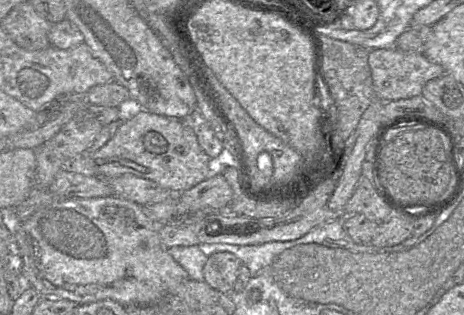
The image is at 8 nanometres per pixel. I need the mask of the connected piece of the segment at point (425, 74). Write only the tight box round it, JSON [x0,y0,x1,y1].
[368,47,445,102]

